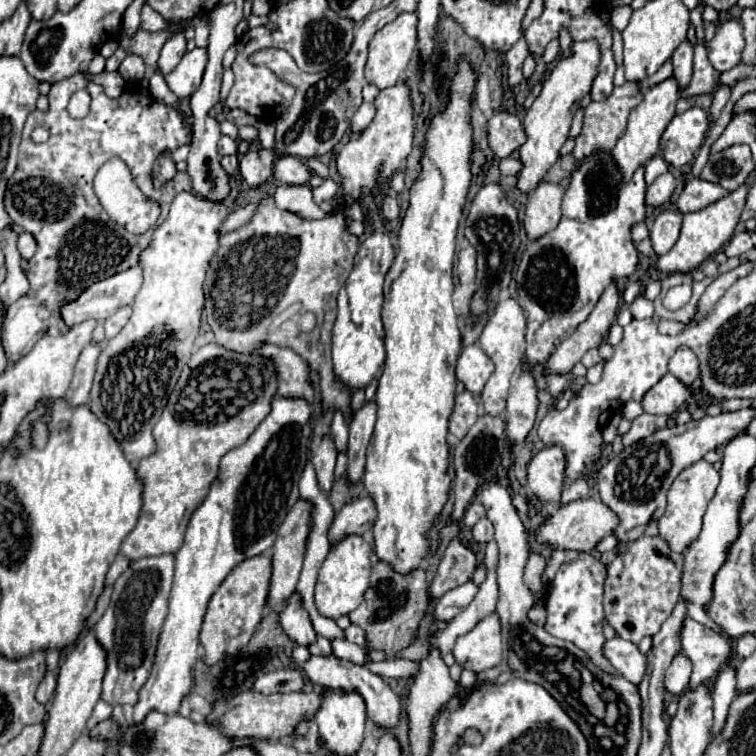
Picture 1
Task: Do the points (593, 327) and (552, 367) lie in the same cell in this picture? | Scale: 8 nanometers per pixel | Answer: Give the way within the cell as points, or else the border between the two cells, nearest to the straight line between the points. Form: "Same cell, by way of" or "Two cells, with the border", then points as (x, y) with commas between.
Same cell, by way of (578, 353)

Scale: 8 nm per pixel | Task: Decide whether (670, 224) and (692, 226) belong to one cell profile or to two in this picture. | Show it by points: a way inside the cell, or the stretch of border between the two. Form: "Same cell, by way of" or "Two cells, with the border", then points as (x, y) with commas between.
Two cells, with the border (658, 256), (668, 253), (675, 246), (675, 243), (677, 242), (677, 239), (679, 239), (679, 235), (681, 232), (683, 214)

